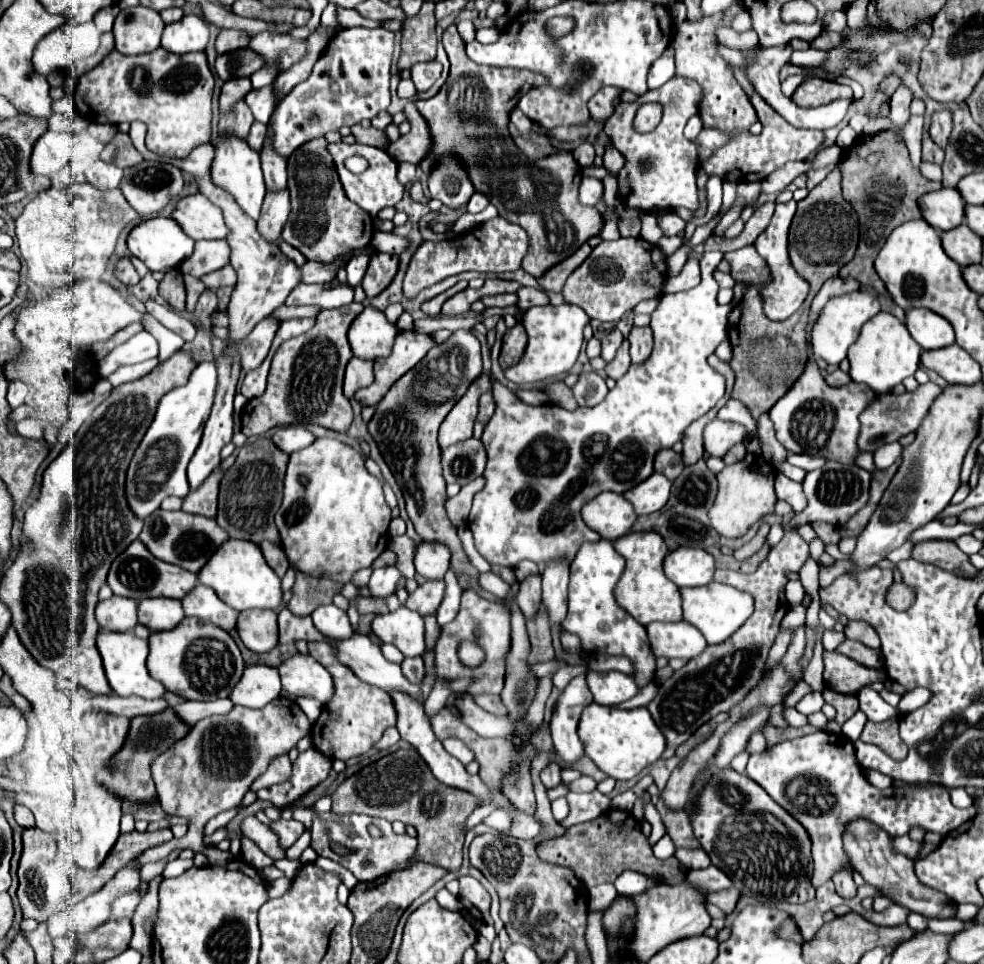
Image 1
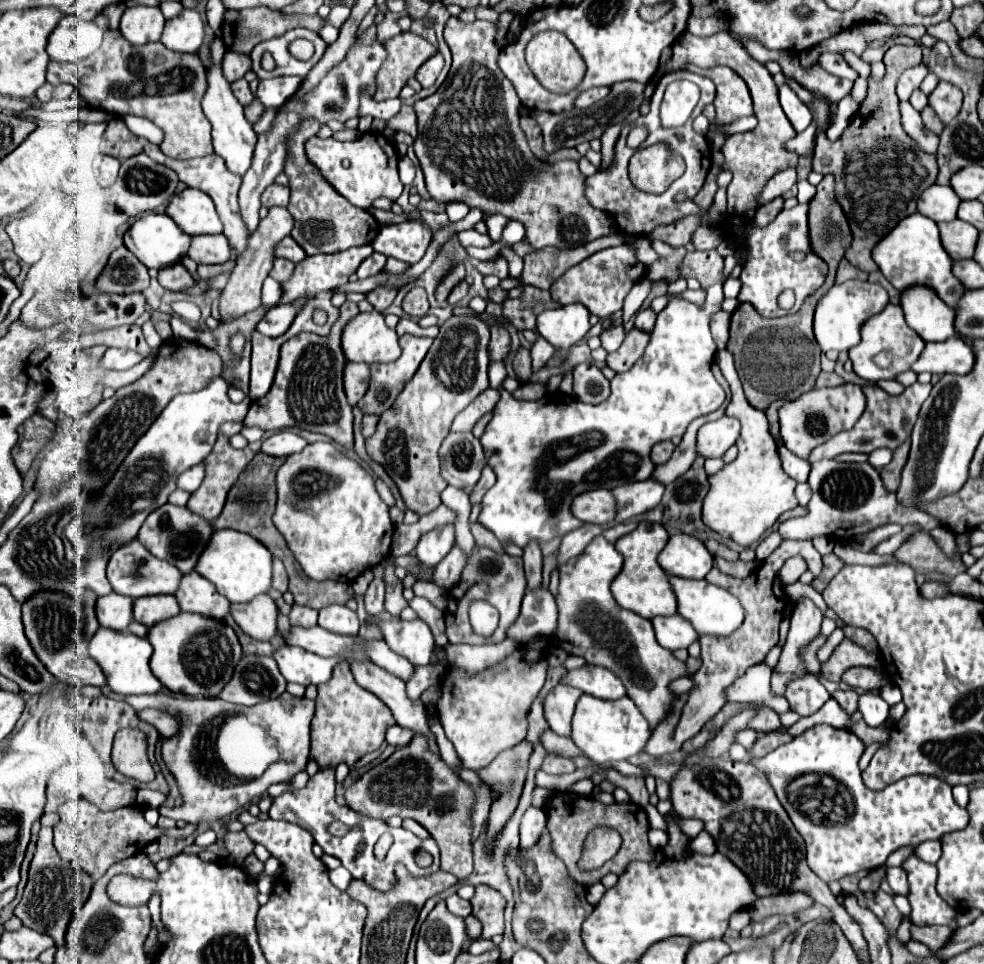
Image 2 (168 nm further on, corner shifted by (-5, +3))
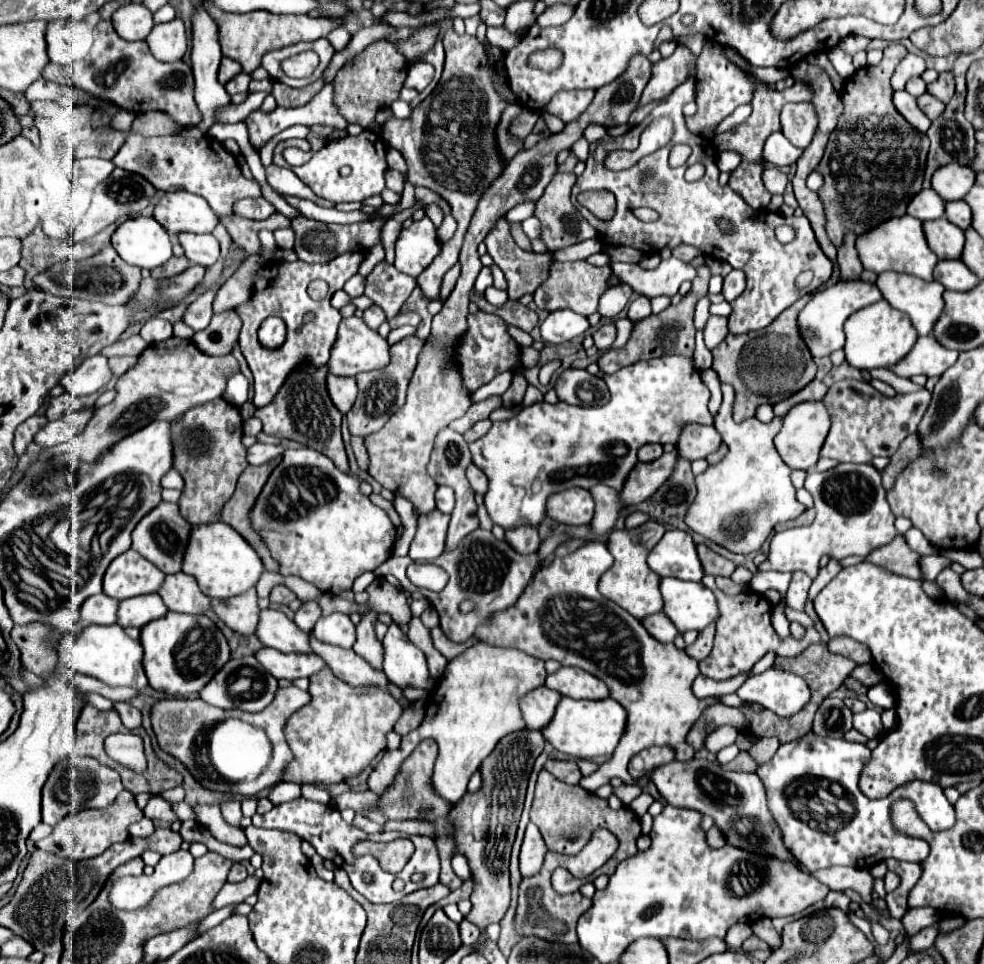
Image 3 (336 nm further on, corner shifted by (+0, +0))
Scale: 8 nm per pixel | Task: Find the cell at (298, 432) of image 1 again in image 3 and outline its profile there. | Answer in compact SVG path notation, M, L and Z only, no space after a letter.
M255 443L253 447L247 449L247 461L249 465L261 465L271 461L273 457L281 455L285 451L285 447L281 445L267 445L267 443Z

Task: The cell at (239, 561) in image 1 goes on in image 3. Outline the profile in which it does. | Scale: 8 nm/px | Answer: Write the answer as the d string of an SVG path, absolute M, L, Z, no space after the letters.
M223 521L195 525L191 529L187 555L183 557L185 559L181 571L193 575L199 583L199 589L211 599L229 599L245 593L247 589L257 585L263 573L263 563L253 551L253 547L249 547L249 543L231 525L225 525Z

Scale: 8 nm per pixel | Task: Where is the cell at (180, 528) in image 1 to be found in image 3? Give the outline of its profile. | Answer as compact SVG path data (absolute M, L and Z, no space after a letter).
M161 501L159 507L155 507L155 511L149 511L135 527L131 547L139 555L143 555L145 559L155 563L163 573L177 573L177 571L181 571L181 561L183 561L183 553L187 549L189 531L191 531L191 525L181 517L177 503Z

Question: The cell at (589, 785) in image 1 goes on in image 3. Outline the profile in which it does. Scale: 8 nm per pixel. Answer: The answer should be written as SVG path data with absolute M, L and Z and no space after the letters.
M621 785L615 789L615 795L623 801L623 805L629 805L637 795L641 795L641 789L637 785Z

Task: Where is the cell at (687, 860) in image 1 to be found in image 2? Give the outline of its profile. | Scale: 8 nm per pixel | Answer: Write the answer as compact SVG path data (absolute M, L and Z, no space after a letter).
M702 830L696 838L692 838L692 840L690 840L688 848L690 848L692 852L704 854L704 856L710 856L710 854L714 854L714 852L716 852L716 846L714 846L712 836L708 836L708 832L704 832L704 830Z

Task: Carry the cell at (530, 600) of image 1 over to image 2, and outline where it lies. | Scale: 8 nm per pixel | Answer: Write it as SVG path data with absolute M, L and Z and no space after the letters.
M530 542L524 548L524 572L528 580L528 590L536 590L542 584L542 552L538 548L538 542Z

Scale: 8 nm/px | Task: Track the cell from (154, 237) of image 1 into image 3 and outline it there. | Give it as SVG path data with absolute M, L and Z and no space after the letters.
M133 217L117 227L111 237L113 249L141 269L155 269L173 255L167 231L153 217Z

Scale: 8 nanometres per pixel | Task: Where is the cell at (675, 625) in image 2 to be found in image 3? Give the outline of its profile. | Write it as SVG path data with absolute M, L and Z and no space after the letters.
M653 613L653 615L647 615L641 619L643 627L661 643L673 643L675 635L679 633L675 629L675 625L671 623L671 619L665 615L665 613Z

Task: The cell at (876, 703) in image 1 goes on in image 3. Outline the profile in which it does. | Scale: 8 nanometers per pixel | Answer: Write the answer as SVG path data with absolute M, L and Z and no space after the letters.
M865 709L853 715L853 729L861 731L861 735L865 735L867 739L877 739L883 735L881 715L875 709Z

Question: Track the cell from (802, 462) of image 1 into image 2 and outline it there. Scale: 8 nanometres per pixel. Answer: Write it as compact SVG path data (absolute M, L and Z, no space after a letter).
M916 382L916 384L908 386L900 396L890 396L888 392L884 392L876 384L866 384L862 390L864 390L868 402L866 402L866 410L860 416L860 420L856 422L856 426L850 432L840 432L836 436L832 436L826 444L814 448L810 452L810 456L808 456L810 464L814 464L814 462L818 462L822 458L836 458L838 454L844 454L844 452L870 454L876 448L892 448L894 450L896 446L900 446L910 436L910 430L912 430L912 426L916 422L920 406L928 398L928 394L932 390L932 384Z

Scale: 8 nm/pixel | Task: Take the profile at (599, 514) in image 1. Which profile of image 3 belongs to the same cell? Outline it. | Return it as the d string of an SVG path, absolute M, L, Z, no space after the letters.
M573 487L547 499L547 517L565 525L585 525L593 519L593 497L587 489Z

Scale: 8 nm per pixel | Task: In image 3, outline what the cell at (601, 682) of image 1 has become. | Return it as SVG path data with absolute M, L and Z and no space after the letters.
M561 667L553 675L547 675L545 685L575 699L605 699L609 695L609 689L601 679L577 667Z

